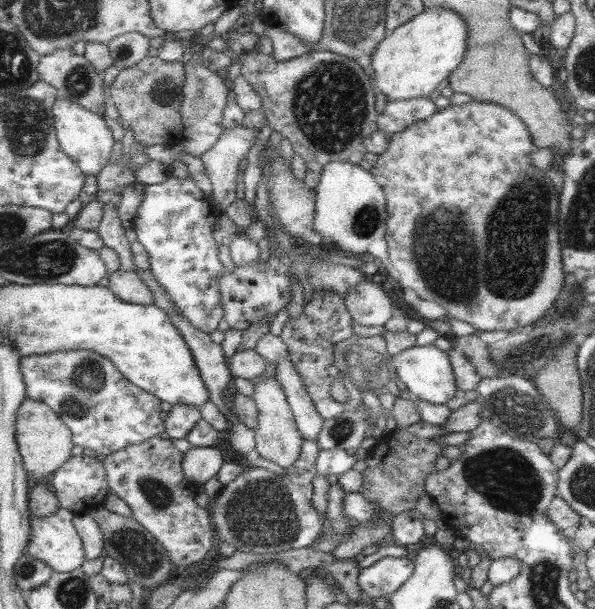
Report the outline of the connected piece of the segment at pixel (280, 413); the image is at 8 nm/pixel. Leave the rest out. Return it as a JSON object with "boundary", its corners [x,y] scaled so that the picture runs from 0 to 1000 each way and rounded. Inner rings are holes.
{"boundary":[[[459,624],[432,632],[430,662],[435,668],[435,696],[429,704],[430,739],[440,752],[452,754],[471,767],[491,767],[506,750],[513,718],[499,700],[494,677],[487,668],[479,639],[466,632],[469,626]]]}

